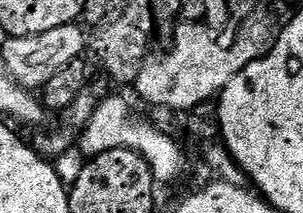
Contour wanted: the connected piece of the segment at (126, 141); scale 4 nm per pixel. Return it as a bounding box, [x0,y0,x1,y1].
[77,96,184,184]

